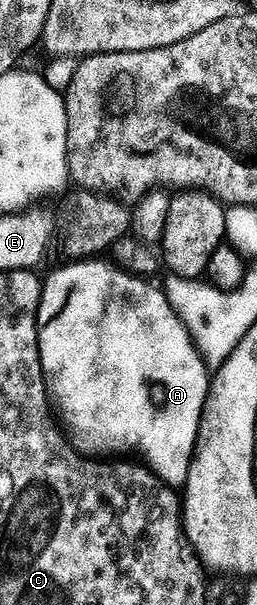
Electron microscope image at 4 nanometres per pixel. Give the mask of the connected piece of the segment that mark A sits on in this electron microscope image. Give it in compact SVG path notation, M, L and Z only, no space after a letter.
M47 277L43 286L43 302L39 304L39 358L43 364L43 375L50 400L57 401L63 415L64 428L76 429L74 439L69 441L71 447L79 443L75 448L77 453L81 452L83 445L87 445L87 449L105 449L105 459L125 457L127 453L140 453L145 459L143 461L147 469L151 470L164 486L182 486L187 479L188 469L196 451L199 425L202 423L203 409L209 396L209 370L194 341L191 340L188 326L177 316L173 305L171 309L170 303L161 294L150 293L149 289L131 289L131 285L127 285L125 289L119 289L119 293L123 295L111 295L111 285L103 285L103 293L107 293L103 301L69 301L67 297L59 297L59 293L67 293L67 289L59 289L59 285L63 285L63 277L59 277L59 281Z

